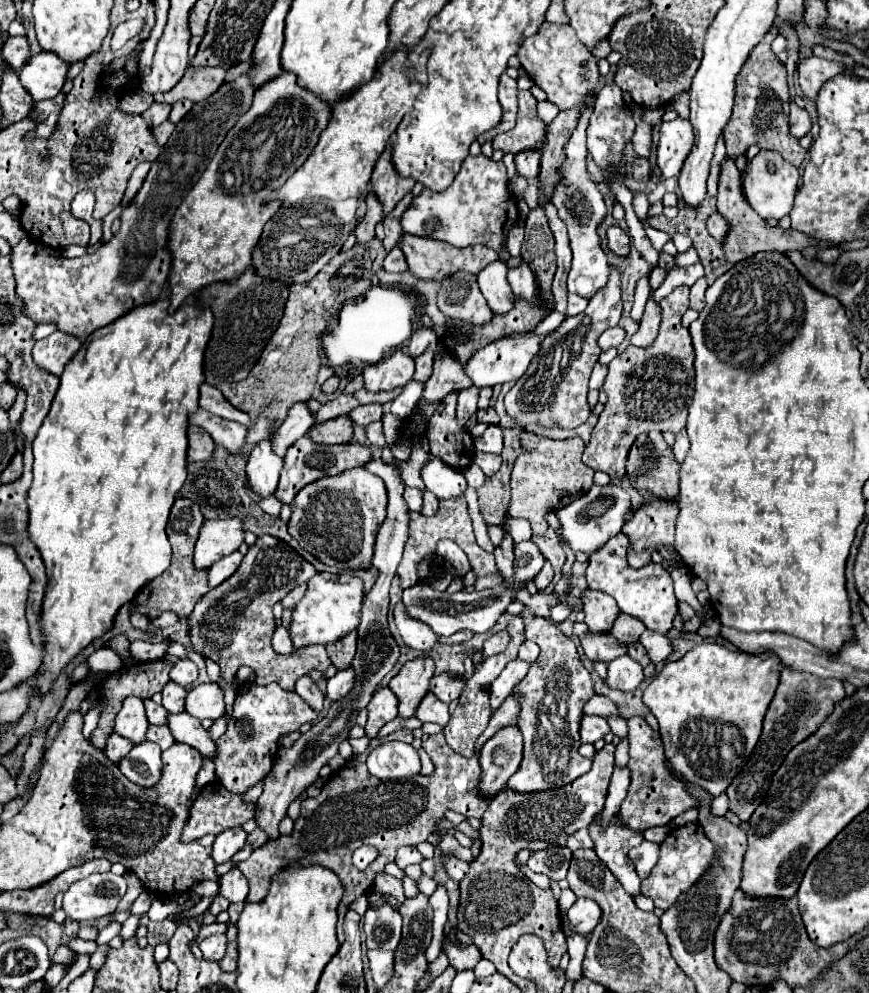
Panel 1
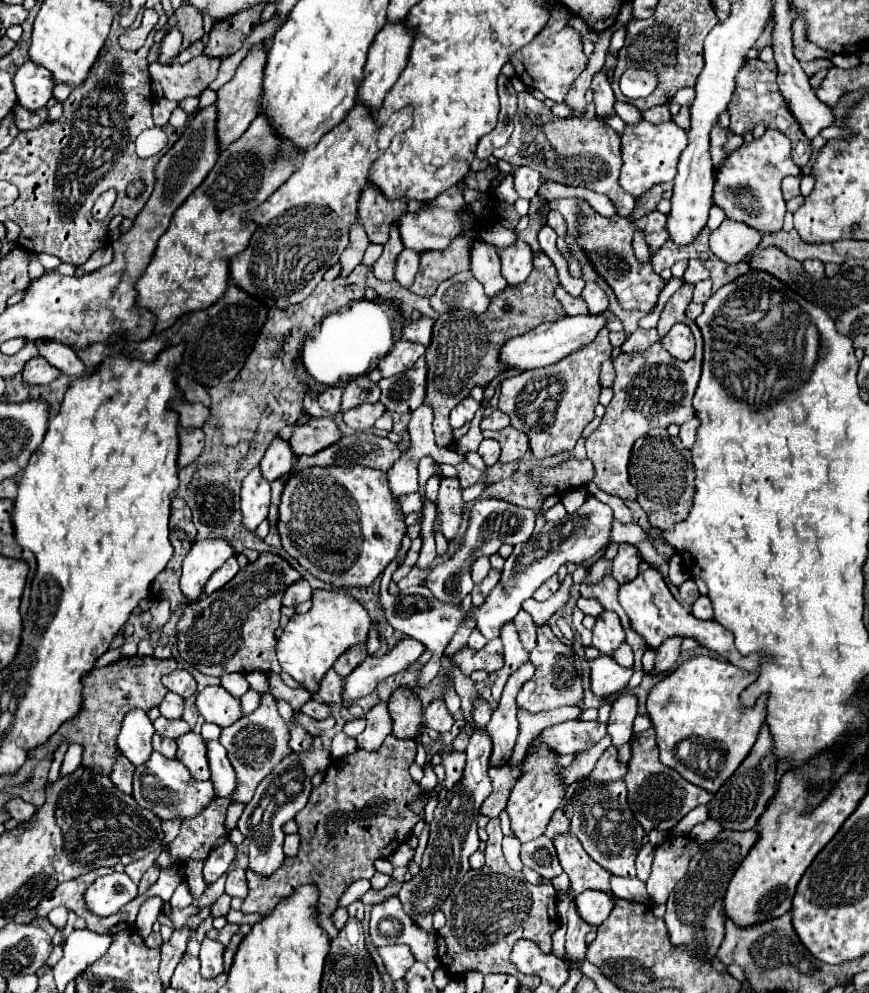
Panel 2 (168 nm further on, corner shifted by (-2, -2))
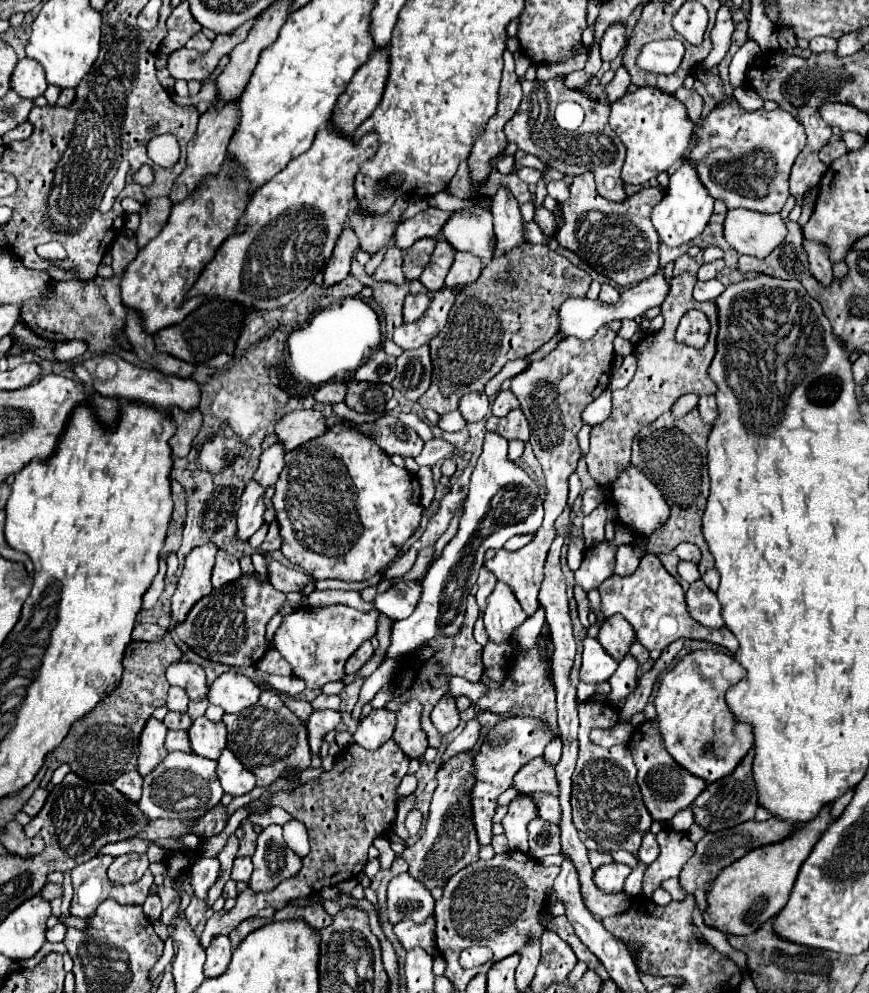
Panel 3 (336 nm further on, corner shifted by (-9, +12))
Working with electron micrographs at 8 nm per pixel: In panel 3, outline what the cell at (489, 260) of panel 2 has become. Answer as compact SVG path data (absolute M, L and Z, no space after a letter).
M464 208L454 212L440 234L454 250L472 252L482 260L492 260L494 256L492 214L482 208Z

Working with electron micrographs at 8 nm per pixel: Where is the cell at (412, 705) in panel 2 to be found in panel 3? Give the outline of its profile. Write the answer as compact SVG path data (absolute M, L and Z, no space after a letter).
M408 702L398 710L398 724L394 730L392 740L406 752L410 760L420 760L428 748L426 734L420 728L420 714L422 714L422 704L418 702Z

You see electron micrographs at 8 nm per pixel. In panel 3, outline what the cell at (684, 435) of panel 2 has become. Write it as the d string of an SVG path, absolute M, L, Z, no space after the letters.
M702 396L698 402L700 408L700 416L704 422L714 422L718 416L718 408L716 408L716 396Z

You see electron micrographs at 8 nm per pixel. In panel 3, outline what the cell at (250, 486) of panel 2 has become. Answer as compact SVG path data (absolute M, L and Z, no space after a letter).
M250 480L240 496L240 508L236 512L236 536L240 540L248 540L262 524L262 516L264 516L264 502L262 502L262 496L264 496L264 488Z

